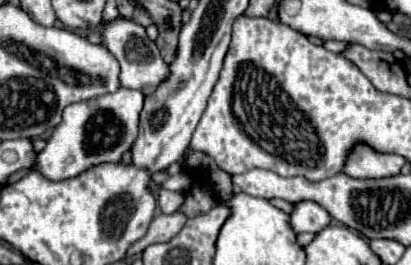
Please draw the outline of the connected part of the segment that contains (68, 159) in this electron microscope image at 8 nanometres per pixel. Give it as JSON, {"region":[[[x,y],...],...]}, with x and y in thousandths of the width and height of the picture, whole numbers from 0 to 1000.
{"region":[[[292,332],[277,355],[234,362],[224,377],[170,392],[156,415],[151,460],[136,475],[112,558],[88,589],[83,642],[122,679],[175,672],[209,634],[248,611],[292,611],[336,513],[336,430],[350,392],[350,355],[336,340]]]}

